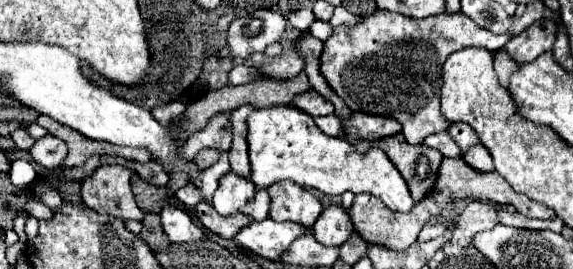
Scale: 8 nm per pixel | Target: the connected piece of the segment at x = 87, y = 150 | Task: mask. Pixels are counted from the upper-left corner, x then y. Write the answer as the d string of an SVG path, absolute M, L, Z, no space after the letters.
M40 115L36 119L36 123L42 125L44 129L48 129L50 135L62 139L68 145L68 155L66 155L64 167L80 167L92 155L116 155L116 157L124 157L130 161L138 161L138 163L154 161L154 157L150 157L150 153L146 153L146 149L126 149L120 145L104 143L104 141L88 141L86 137L74 133L74 129L64 127L46 115Z

